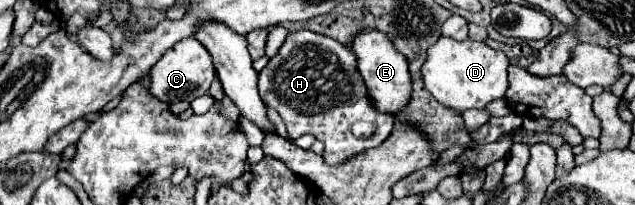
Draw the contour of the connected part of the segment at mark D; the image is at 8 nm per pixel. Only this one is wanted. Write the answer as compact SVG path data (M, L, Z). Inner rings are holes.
M442 36L434 46L422 66L424 84L430 94L446 108L462 114L470 108L484 110L492 100L504 98L508 90L508 56L502 50L492 50L484 42L464 40L454 42Z

